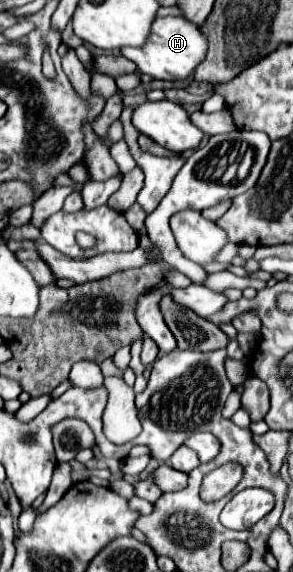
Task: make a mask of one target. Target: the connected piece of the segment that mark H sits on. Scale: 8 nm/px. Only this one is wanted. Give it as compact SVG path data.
M157 17L151 25L151 33L141 47L123 47L121 55L137 65L141 73L151 75L153 79L163 81L181 81L189 77L195 67L205 59L207 51L207 39L205 35L183 17Z

